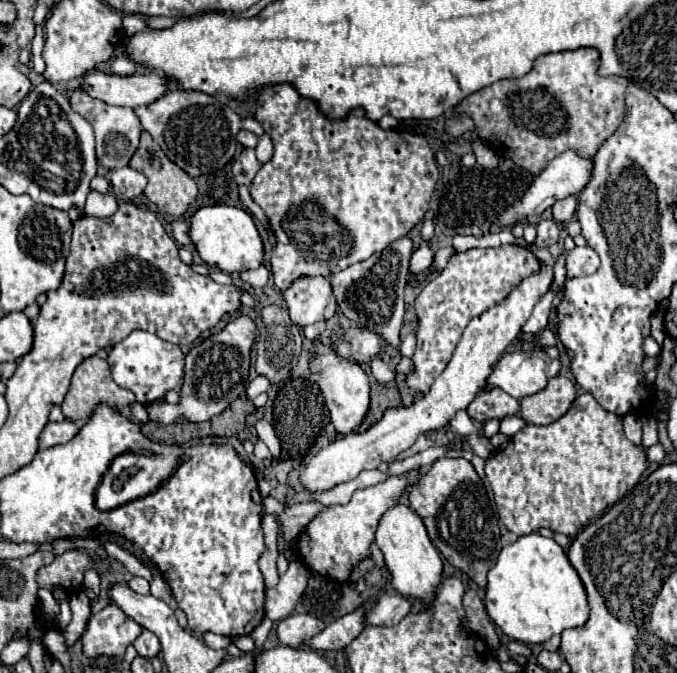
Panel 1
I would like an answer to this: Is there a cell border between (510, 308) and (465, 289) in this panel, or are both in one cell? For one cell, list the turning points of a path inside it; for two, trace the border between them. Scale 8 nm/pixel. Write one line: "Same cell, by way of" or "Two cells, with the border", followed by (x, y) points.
Two cells, with the border (464, 332), (471, 319), (501, 304), (509, 296), (509, 293), (514, 288), (517, 288), (517, 285), (521, 284), (521, 281), (533, 276)

